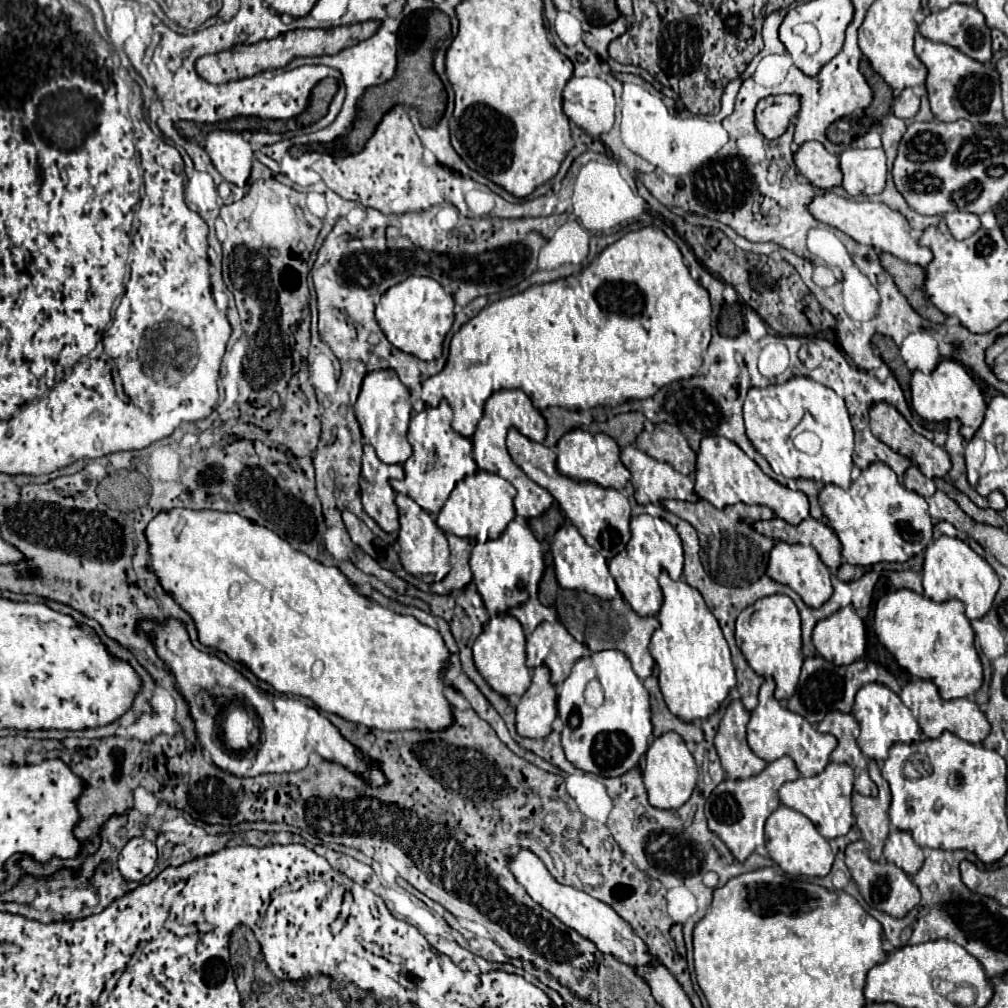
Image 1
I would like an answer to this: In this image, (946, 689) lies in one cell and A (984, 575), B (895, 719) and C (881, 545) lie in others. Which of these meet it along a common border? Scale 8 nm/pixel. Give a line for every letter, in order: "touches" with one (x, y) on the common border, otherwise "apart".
A: touches (950, 599)
B: apart
C: apart

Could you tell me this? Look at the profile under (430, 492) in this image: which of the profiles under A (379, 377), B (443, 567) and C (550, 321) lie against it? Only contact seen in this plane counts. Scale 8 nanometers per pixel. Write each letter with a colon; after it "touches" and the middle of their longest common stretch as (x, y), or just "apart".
A: touches (408, 440)
B: touches (416, 503)
C: touches (451, 421)

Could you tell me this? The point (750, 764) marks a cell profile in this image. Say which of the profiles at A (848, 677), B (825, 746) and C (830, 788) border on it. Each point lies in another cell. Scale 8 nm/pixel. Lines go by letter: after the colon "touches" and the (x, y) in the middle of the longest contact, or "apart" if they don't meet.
A: apart
B: touches (749, 745)
C: apart

